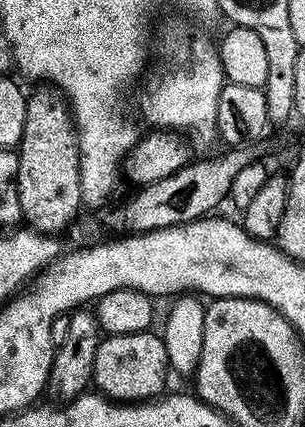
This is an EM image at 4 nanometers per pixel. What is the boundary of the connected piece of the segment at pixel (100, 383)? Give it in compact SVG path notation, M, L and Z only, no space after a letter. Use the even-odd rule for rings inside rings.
M150 329L123 335L107 334L96 349L92 383L111 401L149 401L159 398L167 390L166 375L169 371L170 362L161 334Z

